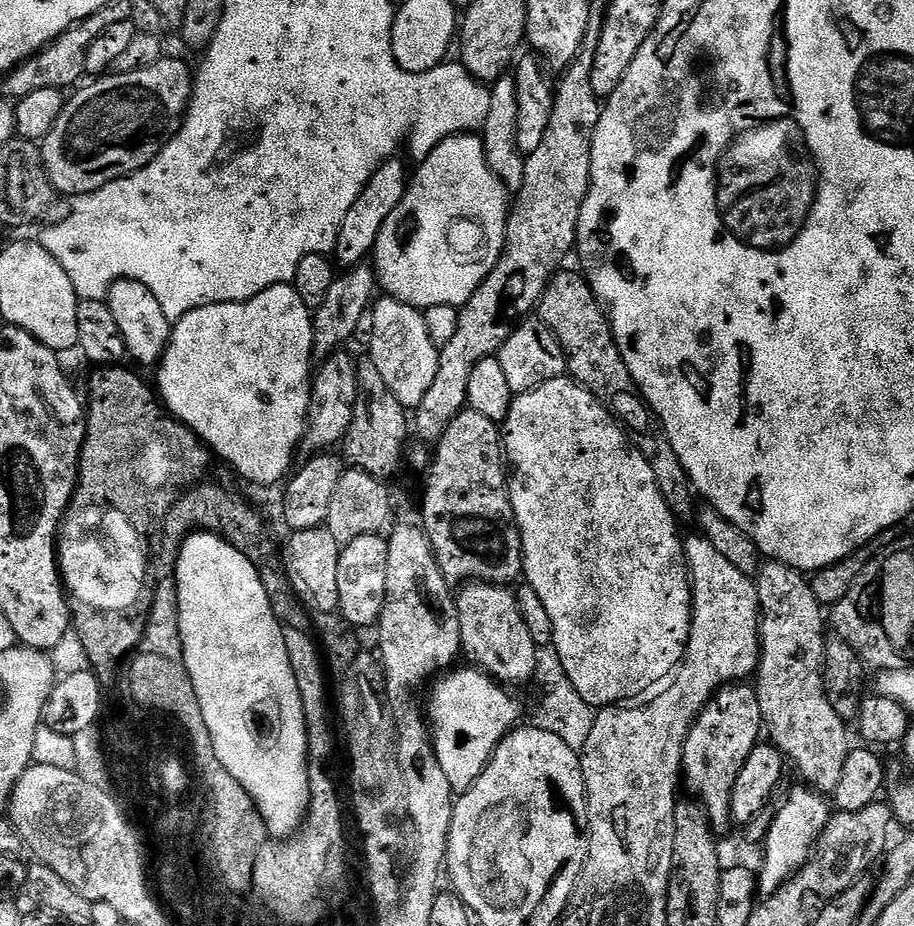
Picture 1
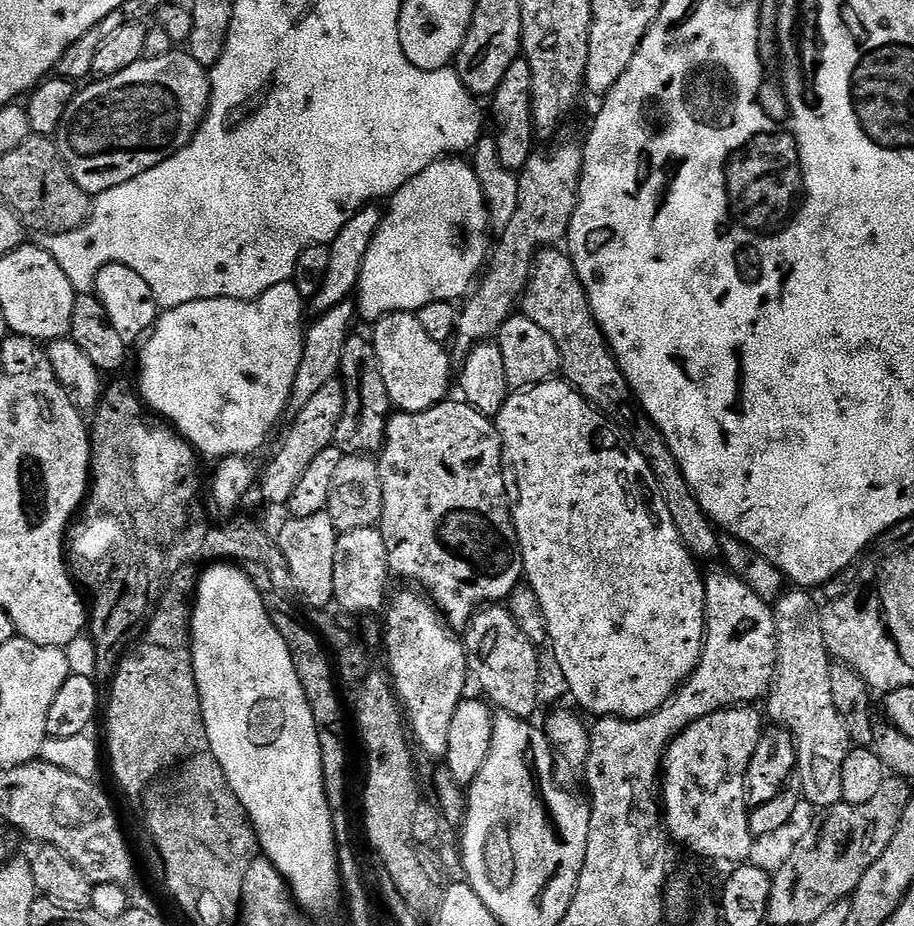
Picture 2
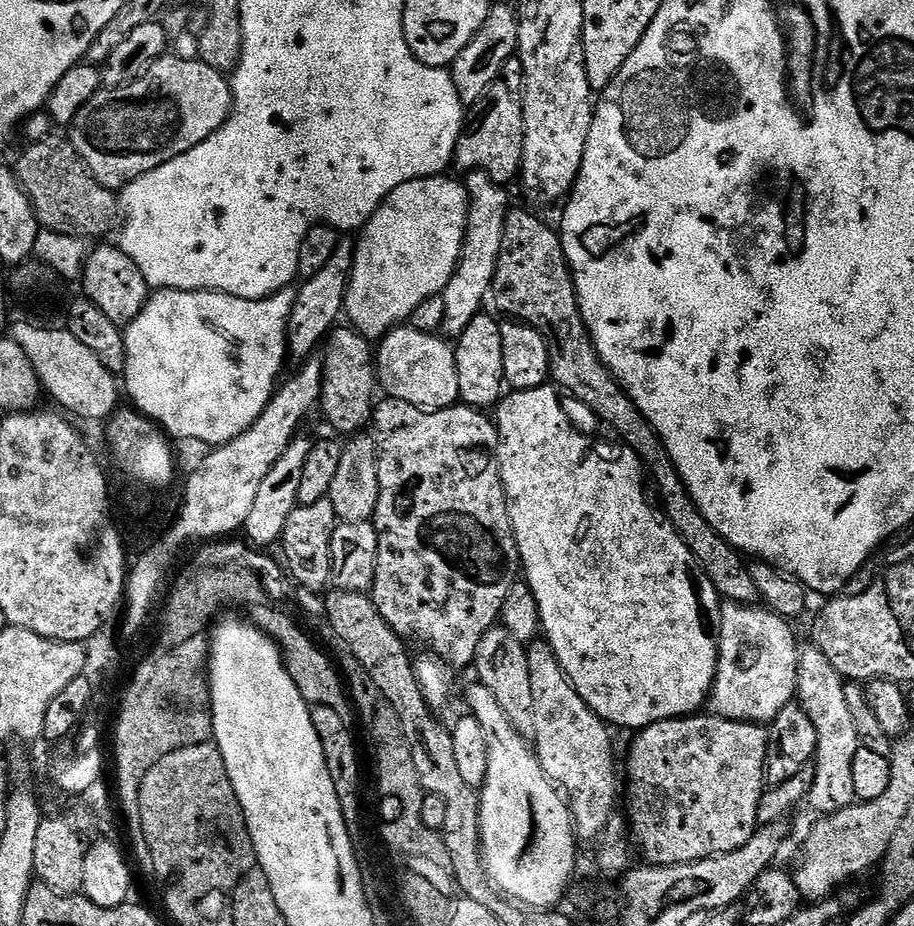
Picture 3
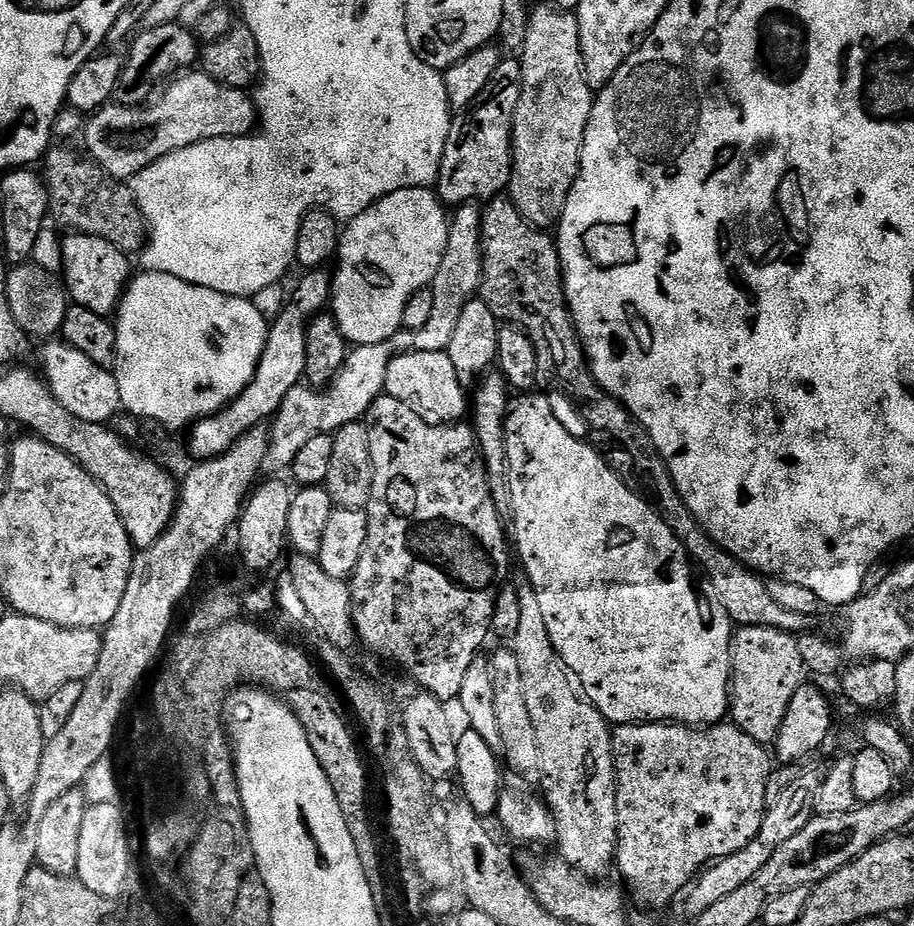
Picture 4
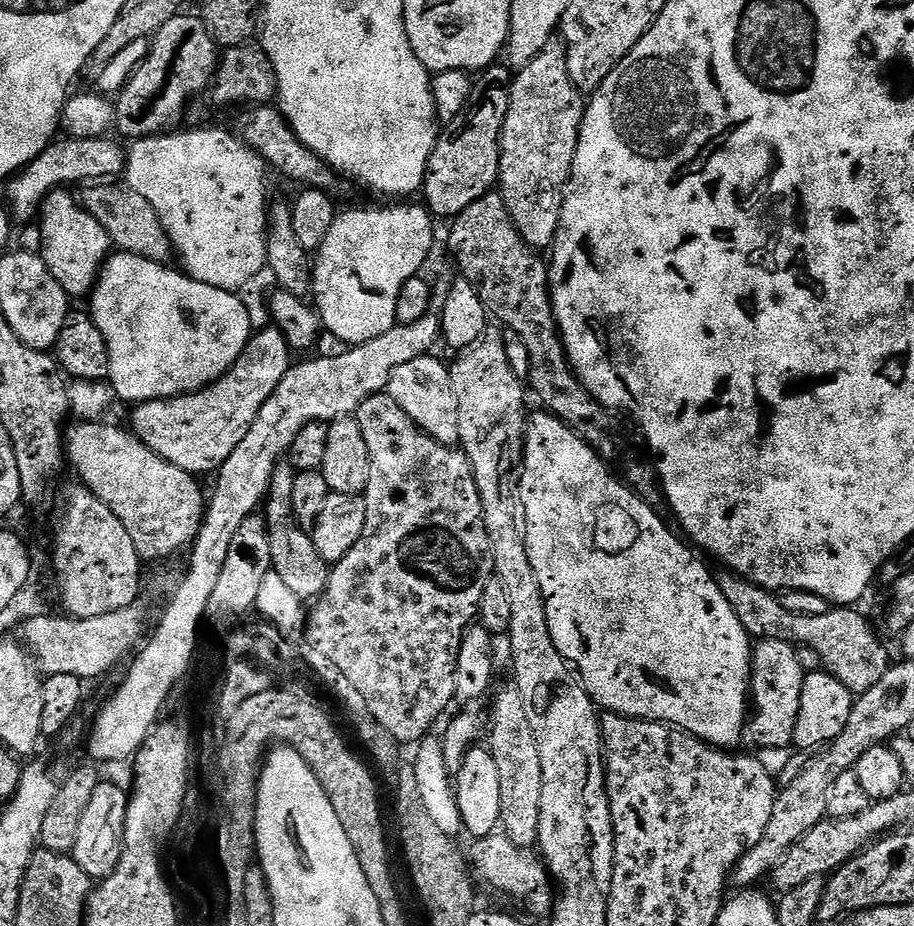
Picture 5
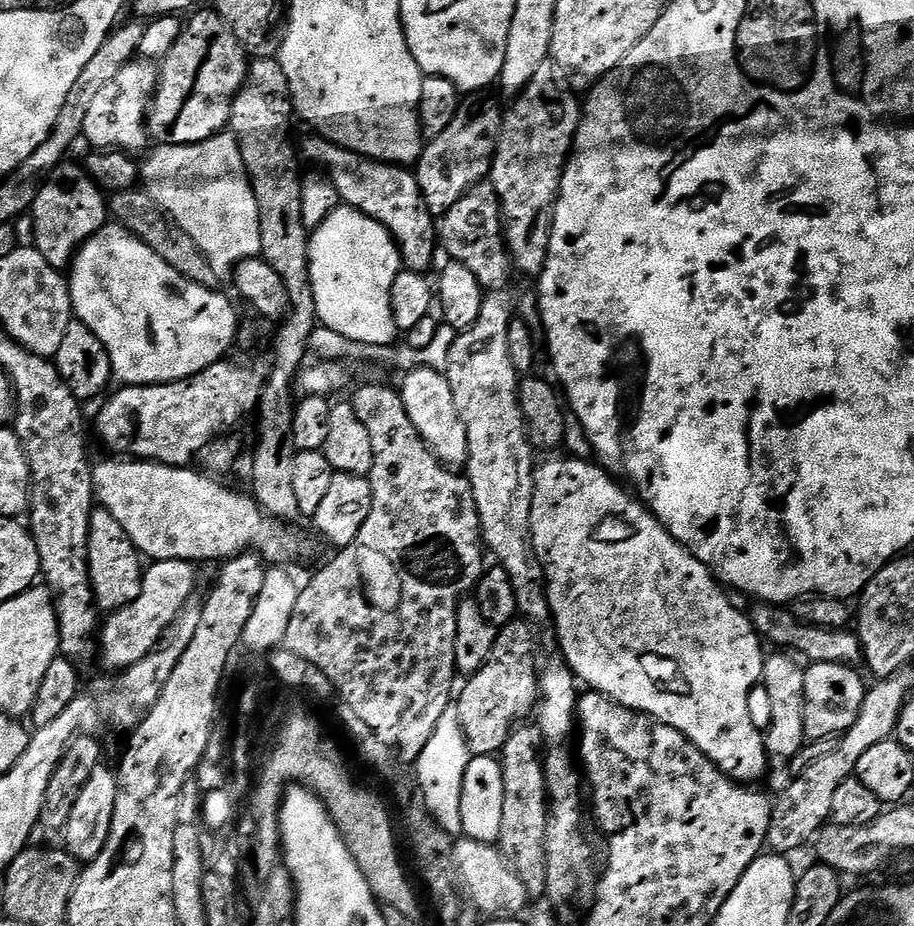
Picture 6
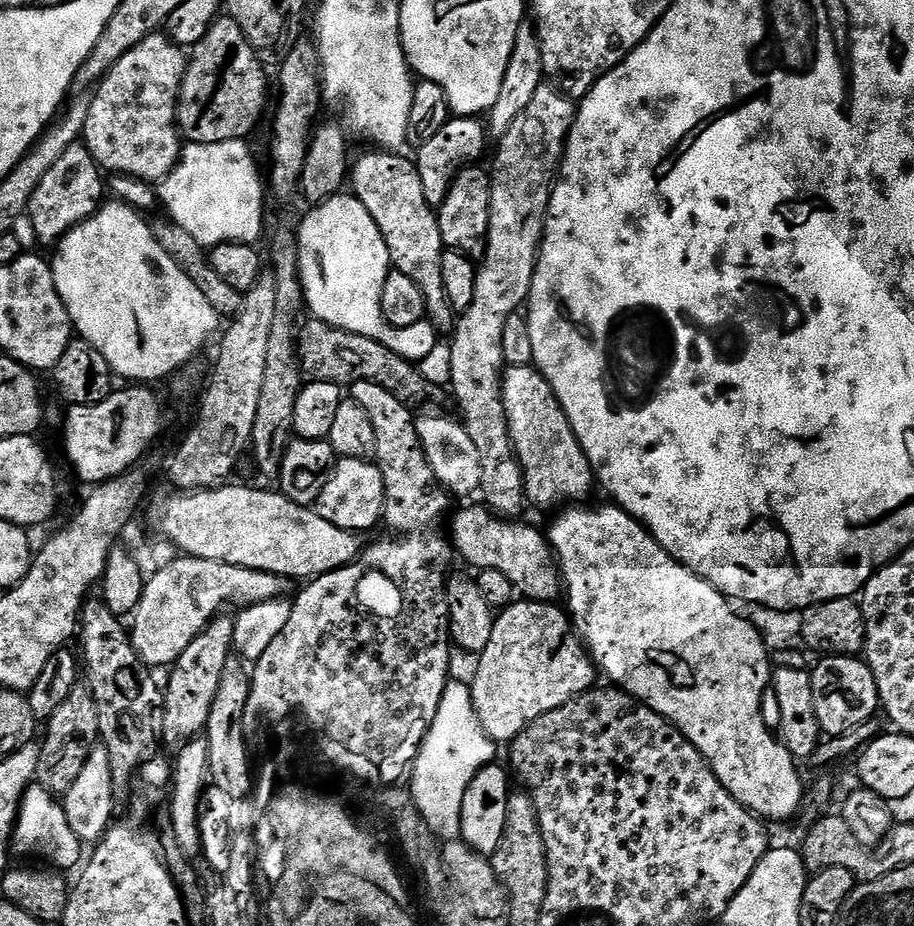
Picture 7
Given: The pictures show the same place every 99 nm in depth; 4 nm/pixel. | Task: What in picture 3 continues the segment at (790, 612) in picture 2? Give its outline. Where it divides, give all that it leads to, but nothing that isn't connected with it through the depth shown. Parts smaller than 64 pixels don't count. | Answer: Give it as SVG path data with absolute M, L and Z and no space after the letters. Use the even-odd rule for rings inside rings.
M815 646L806 647L800 653L798 678L796 679L796 695L803 711L814 724L816 731L816 755L812 772L812 785L806 788L806 804L816 814L827 814L842 811L857 803L854 790L854 754L862 747L862 739L855 726L853 714L846 704L844 687L846 681L834 666L830 666L830 658L822 654Z

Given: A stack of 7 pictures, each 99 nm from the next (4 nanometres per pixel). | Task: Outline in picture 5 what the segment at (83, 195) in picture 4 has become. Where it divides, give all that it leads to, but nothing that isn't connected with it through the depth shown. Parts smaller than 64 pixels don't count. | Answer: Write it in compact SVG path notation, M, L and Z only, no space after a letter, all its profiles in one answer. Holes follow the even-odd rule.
M96 182L83 190L84 207L98 218L98 222L102 222L102 226L106 226L106 234L110 234L113 245L119 251L153 260L155 264L167 265L171 261L168 259L174 256L172 239L162 226L154 206L150 206L150 202L146 202L138 190L128 187L124 182Z

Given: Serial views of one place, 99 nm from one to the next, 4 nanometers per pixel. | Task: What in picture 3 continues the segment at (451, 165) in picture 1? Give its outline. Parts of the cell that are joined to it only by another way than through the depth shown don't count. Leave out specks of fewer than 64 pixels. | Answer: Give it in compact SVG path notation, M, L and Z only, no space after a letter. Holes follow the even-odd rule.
M451 175L443 176L427 176L426 178L418 178L406 182L402 186L398 186L398 190L394 190L387 196L378 206L378 210L368 219L368 223L359 229L358 237L354 247L356 253L352 259L352 277L348 279L348 293L344 299L344 312L349 316L351 327L356 331L367 336L369 341L379 341L387 332L391 332L393 328L401 327L405 322L411 321L414 310L418 310L421 302L426 302L426 298L434 298L443 293L444 287L450 282L450 278L454 274L454 270L460 261L460 251L464 248L464 234L468 225L468 190L463 183L460 184L456 180L451 180Z

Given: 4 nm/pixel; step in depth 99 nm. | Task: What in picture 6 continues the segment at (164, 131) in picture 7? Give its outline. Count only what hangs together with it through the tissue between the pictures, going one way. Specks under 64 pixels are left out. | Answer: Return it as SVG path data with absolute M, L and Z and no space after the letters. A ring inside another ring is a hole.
M137 58L122 66L121 72L94 97L94 103L86 114L83 139L89 140L93 144L92 148L96 150L119 150L127 154L137 154L136 152L140 151L143 153L150 144L147 126L148 109L152 107L152 97L156 94L158 81L160 81L160 74L153 61Z

